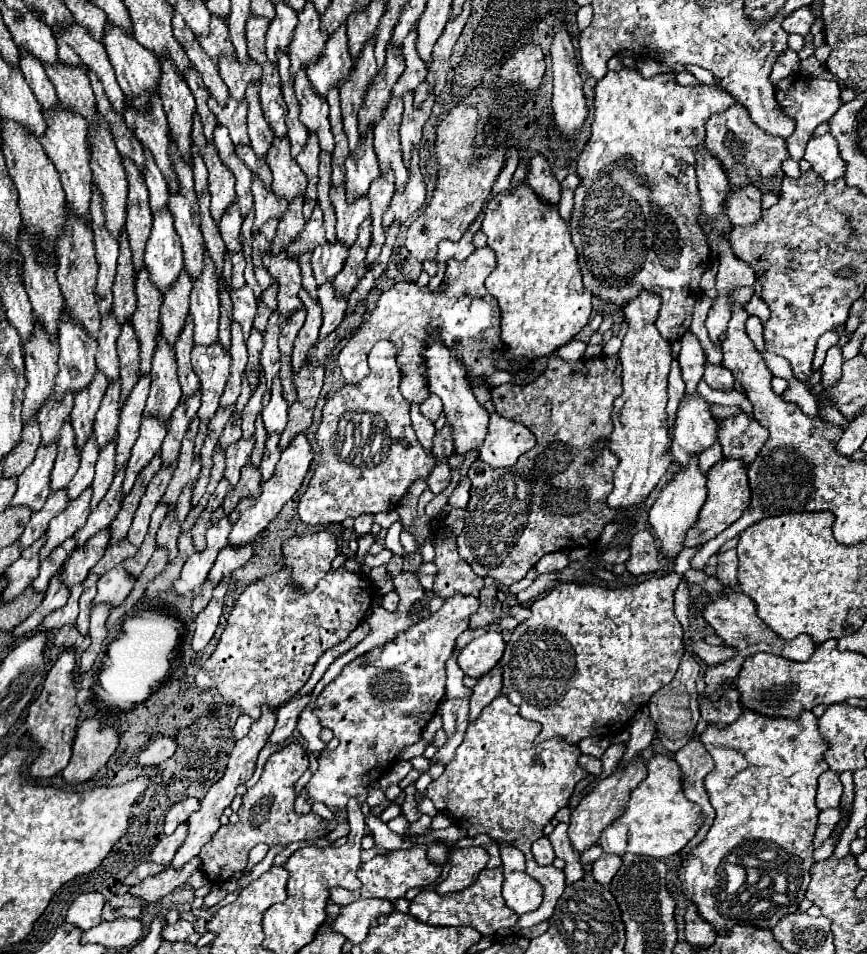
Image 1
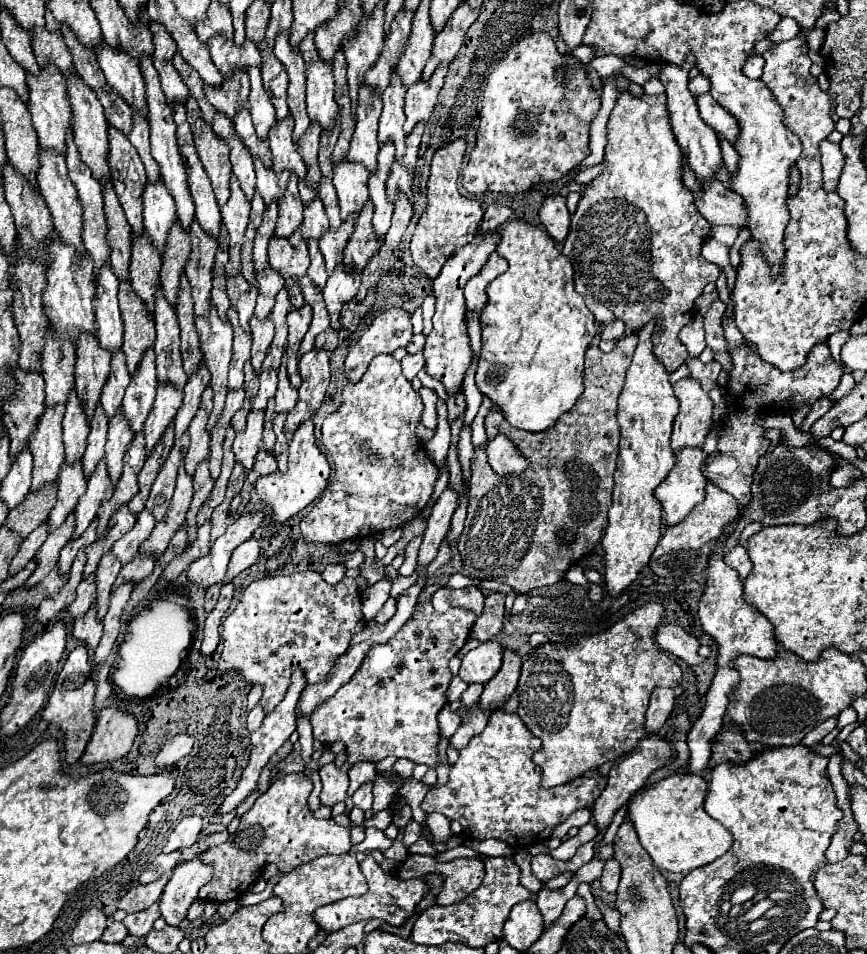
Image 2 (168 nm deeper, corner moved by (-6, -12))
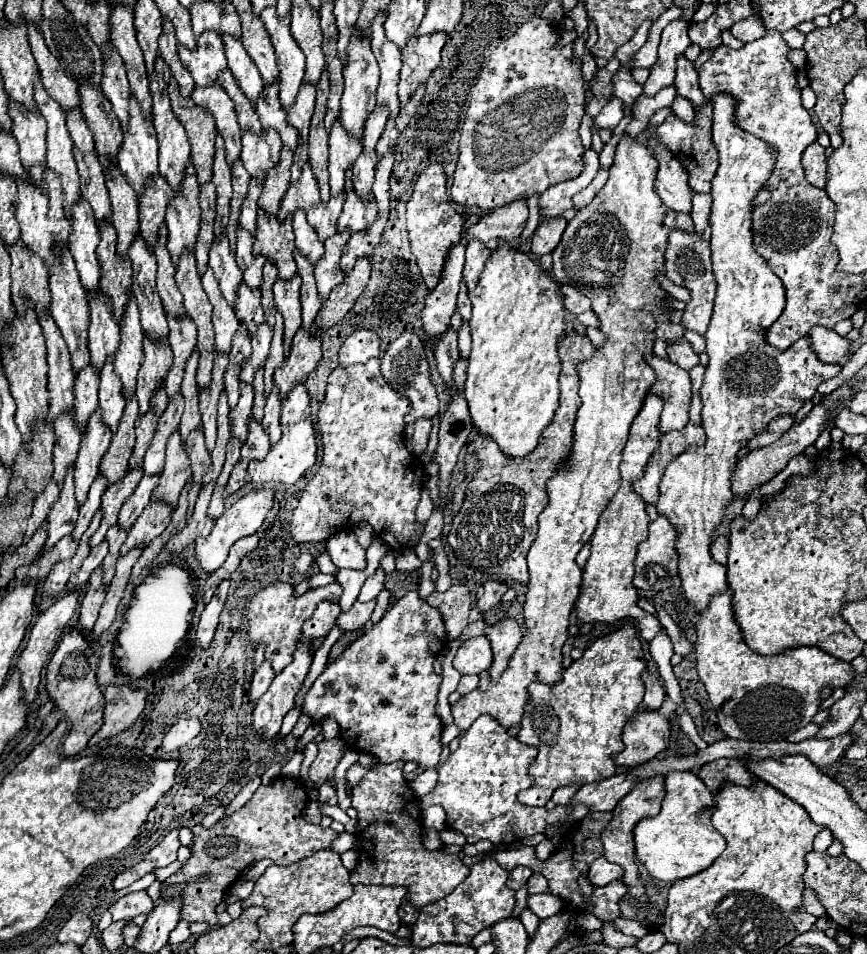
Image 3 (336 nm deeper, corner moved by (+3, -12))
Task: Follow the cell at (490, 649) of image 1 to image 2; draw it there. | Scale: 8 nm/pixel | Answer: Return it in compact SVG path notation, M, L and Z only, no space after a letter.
M498 640L482 642L478 648L470 650L462 658L460 678L464 682L480 682L486 684L502 666L502 644Z

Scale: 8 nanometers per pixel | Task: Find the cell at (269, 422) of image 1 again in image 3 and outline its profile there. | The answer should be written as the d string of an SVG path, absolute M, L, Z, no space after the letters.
M275 314L275 332L273 332L273 340L271 340L271 352L265 364L265 394L271 392L273 388L273 372L277 368L281 368L285 362L285 354L283 354L283 318L279 314Z

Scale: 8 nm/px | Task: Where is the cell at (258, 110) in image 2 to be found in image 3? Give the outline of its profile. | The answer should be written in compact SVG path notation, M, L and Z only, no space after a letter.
M223 36L223 44L227 48L227 60L229 60L229 70L233 72L241 92L245 94L251 104L257 104L263 92L263 80L259 76L259 70L255 68L253 60L247 56L241 40L231 40L231 36Z

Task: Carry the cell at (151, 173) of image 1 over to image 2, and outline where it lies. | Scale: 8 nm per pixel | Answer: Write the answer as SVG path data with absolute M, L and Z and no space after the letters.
M132 114L132 132L128 136L128 140L132 142L132 146L138 150L138 156L142 158L144 166L146 166L146 174L150 180L156 178L158 172L158 164L156 160L152 160L150 154L150 142L148 142L148 122L144 120L144 116L136 116Z

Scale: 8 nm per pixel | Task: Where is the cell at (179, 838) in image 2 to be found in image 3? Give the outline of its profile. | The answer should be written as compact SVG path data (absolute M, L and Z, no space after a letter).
M179 828L171 830L161 844L157 844L149 854L147 860L153 860L157 866L167 866L177 858L177 850L179 850L181 842L179 842Z

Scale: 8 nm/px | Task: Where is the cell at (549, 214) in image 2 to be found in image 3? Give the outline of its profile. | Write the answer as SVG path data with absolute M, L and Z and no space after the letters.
M561 216L541 218L541 222L539 222L539 226L531 238L531 252L535 256L543 256L543 254L553 252L561 240L565 226L567 226L567 220Z

